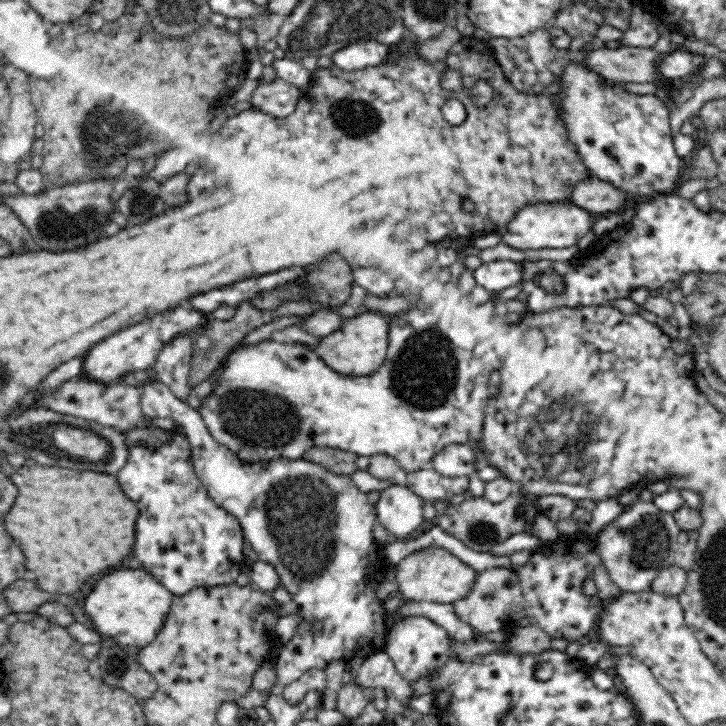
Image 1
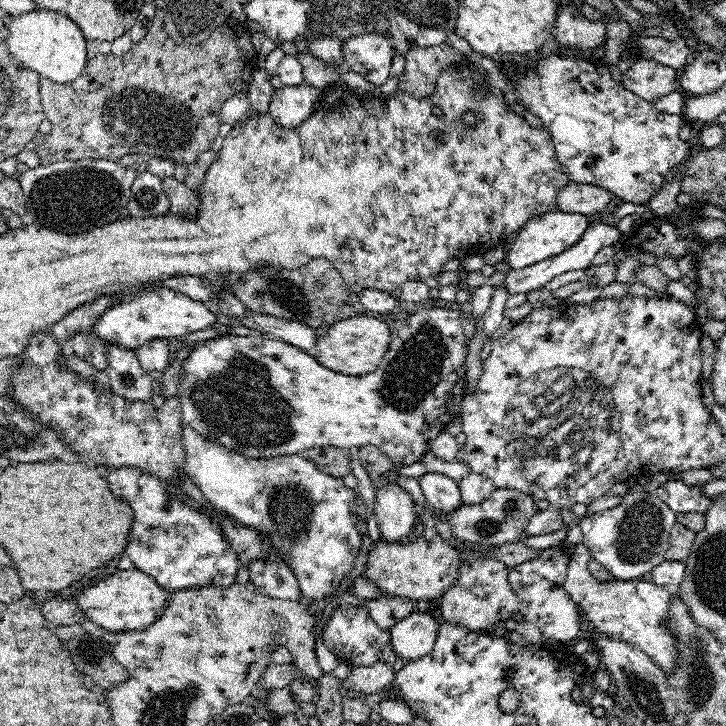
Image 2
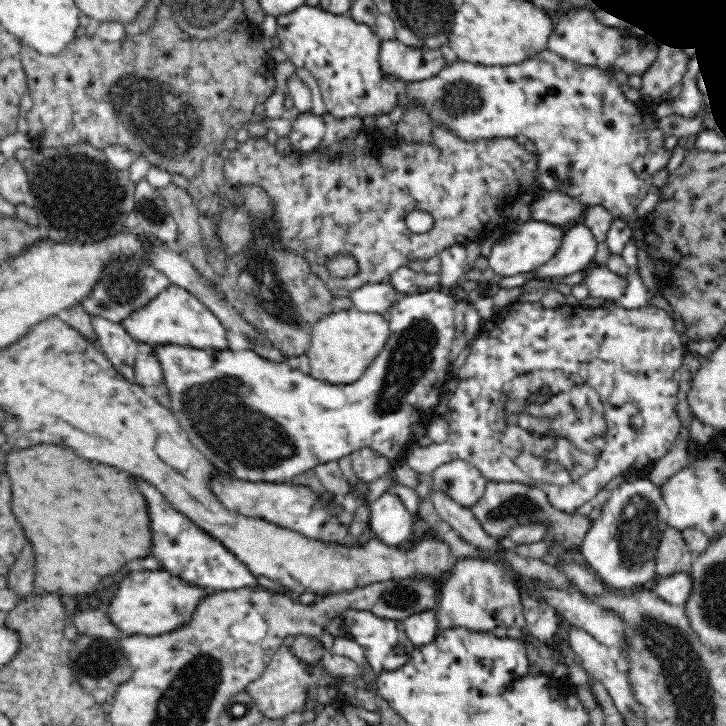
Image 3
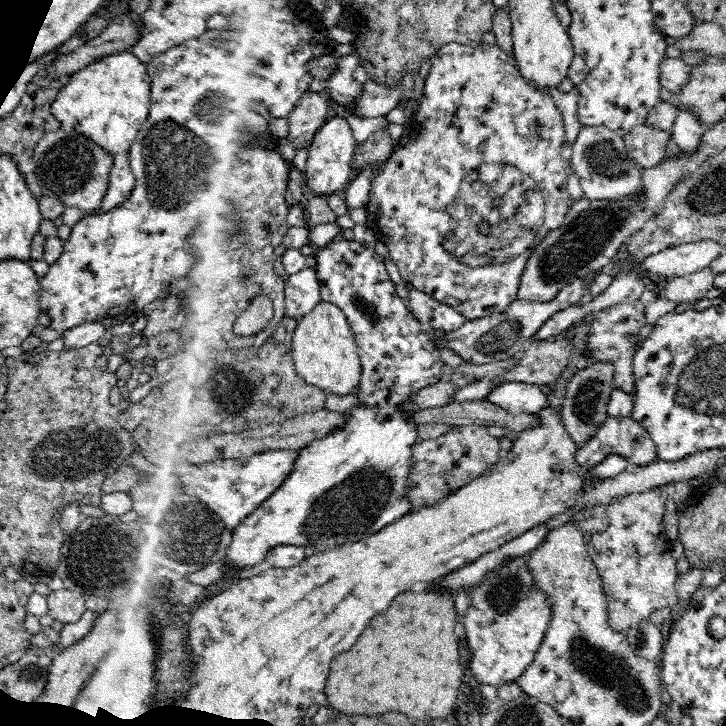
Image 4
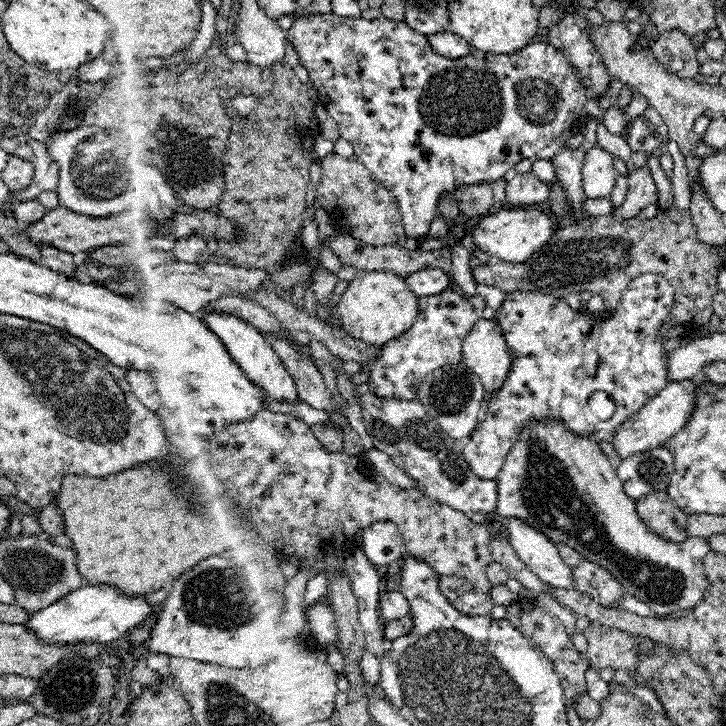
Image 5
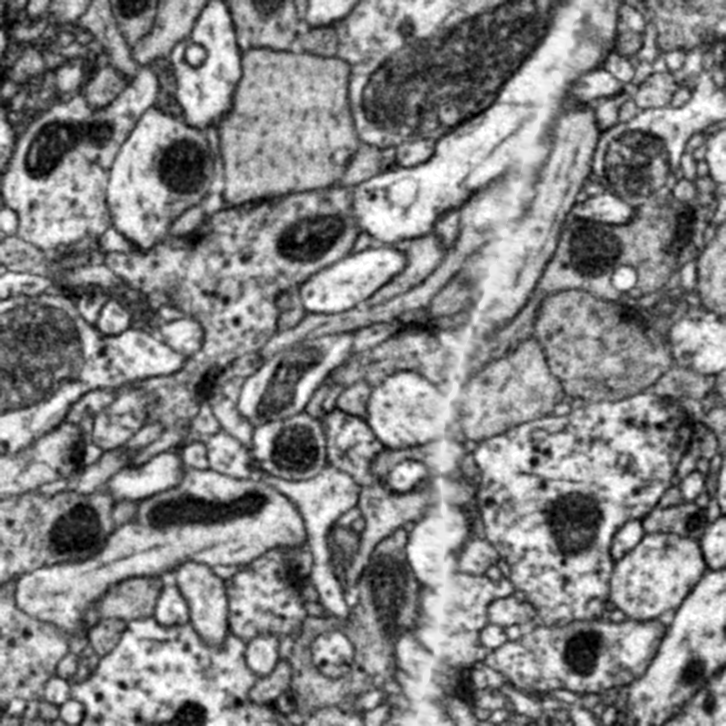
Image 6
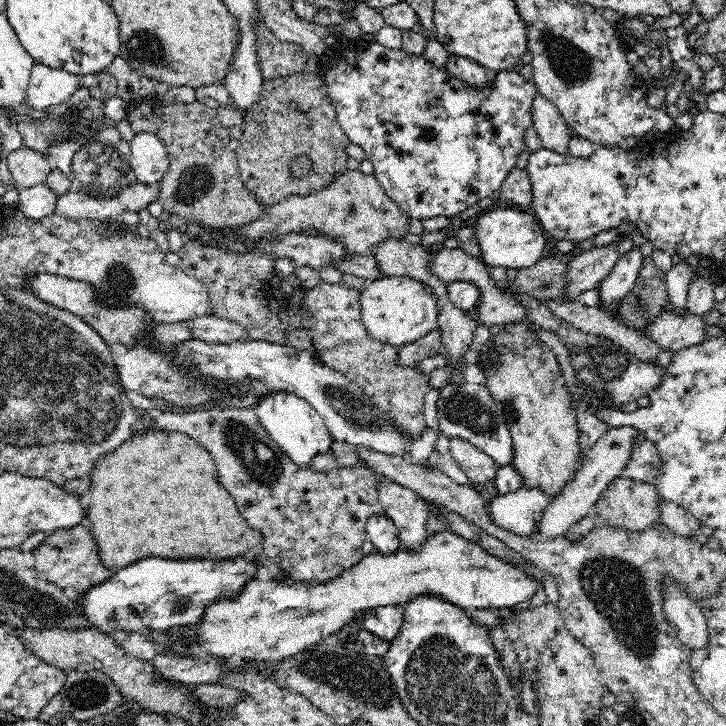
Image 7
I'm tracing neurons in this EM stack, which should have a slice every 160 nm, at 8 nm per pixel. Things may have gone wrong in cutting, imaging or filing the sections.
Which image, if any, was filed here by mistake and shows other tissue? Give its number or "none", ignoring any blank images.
none

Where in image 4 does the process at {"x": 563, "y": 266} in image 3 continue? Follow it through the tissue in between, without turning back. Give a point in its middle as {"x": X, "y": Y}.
{"x": 341, "y": 87}

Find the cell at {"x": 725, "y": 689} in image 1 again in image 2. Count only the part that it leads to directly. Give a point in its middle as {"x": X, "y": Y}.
{"x": 638, "y": 608}

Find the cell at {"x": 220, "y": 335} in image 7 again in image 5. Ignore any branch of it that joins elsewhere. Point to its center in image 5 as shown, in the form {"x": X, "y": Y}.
{"x": 310, "y": 385}

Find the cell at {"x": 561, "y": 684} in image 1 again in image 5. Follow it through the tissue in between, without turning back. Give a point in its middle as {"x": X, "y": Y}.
{"x": 488, "y": 699}

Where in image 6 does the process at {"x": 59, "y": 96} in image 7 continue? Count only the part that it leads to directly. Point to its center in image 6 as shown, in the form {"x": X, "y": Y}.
{"x": 724, "y": 146}

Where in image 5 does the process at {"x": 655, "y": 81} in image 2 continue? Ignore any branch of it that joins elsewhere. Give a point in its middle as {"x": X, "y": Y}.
{"x": 691, "y": 12}

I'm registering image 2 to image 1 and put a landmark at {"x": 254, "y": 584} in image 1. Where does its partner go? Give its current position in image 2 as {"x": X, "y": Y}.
{"x": 247, "y": 578}

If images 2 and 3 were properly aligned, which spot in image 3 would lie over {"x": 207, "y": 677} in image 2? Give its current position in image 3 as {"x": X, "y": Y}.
{"x": 216, "y": 664}

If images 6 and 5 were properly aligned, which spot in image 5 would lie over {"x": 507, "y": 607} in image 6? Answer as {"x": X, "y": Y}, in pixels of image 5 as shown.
{"x": 558, "y": 146}

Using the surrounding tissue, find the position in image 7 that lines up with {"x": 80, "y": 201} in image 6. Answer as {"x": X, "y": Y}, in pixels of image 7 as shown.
{"x": 286, "y": 682}

